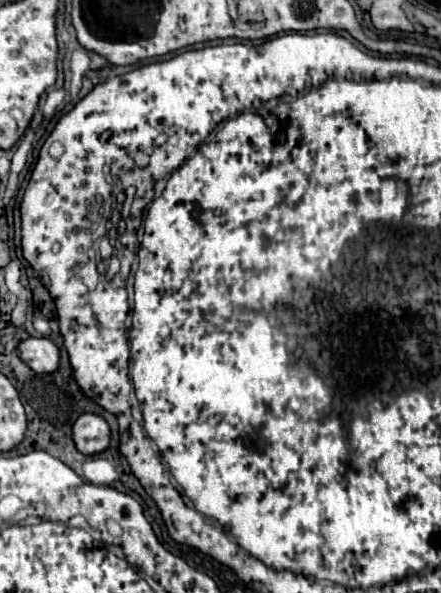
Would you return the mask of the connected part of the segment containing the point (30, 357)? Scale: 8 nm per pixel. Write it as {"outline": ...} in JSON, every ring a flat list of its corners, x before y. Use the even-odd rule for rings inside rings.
{"outline":[[27,337,17,349,19,357,35,373,53,373,59,367,59,349,47,337]]}

